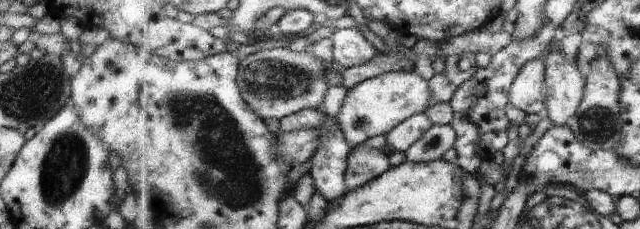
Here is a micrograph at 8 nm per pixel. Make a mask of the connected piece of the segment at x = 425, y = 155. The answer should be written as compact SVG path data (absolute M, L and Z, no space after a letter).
M434 124L405 152L407 162L430 163L440 160L455 147L456 141L457 134L451 125Z

